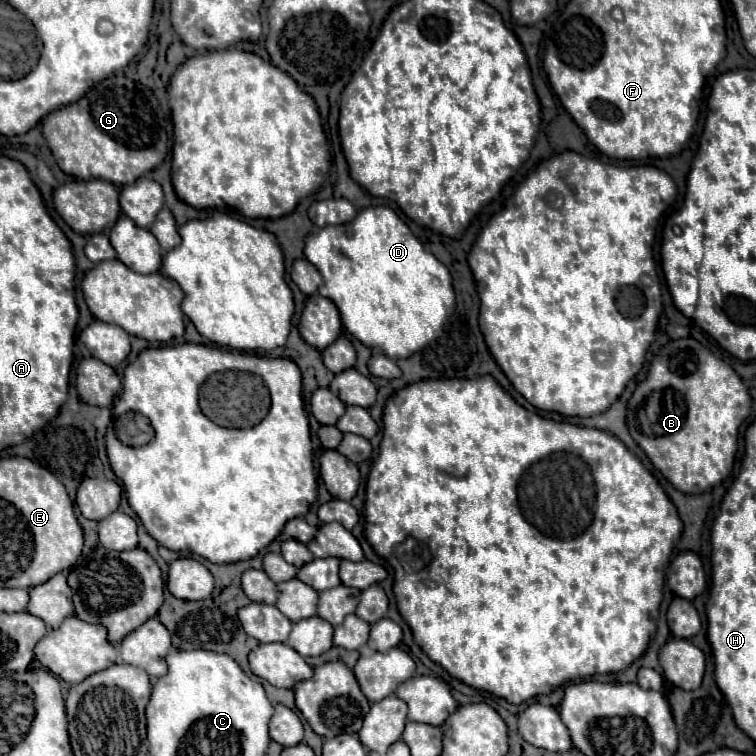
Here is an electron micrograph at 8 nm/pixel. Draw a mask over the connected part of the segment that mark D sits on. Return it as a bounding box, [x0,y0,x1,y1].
[305,205,455,357]

